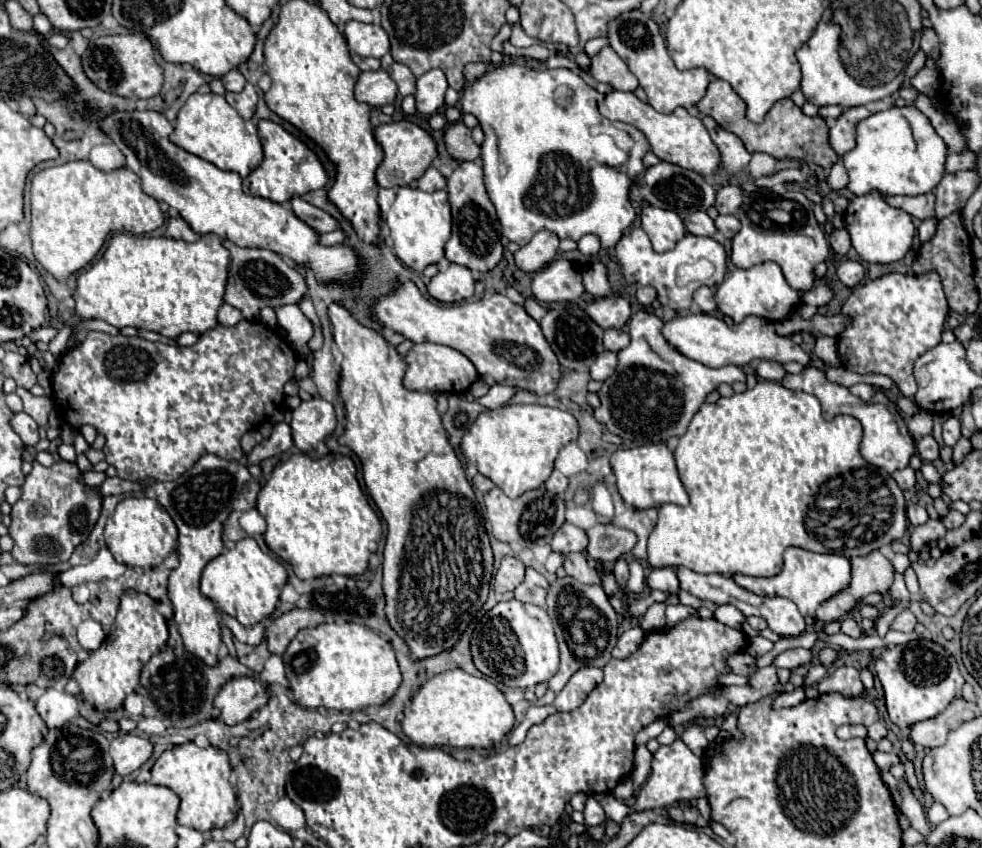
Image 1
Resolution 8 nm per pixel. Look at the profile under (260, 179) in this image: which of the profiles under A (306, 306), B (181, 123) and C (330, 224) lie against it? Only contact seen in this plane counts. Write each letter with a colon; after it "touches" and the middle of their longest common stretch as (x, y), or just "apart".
A: apart
B: touches (262, 158)
C: touches (294, 197)

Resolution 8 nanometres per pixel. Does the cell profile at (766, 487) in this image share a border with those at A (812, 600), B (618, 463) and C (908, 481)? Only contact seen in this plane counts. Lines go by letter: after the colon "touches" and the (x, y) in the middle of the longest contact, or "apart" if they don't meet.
A: touches (804, 549)
B: touches (682, 485)
C: touches (897, 483)

